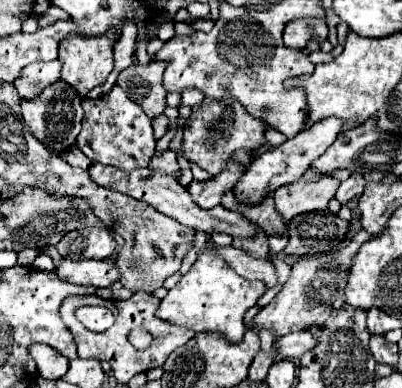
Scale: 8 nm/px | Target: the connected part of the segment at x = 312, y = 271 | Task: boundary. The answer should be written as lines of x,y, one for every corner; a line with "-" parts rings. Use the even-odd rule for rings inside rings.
361,228
351,240
343,240
337,248
323,254
305,256
299,262
295,262
291,266
291,276
283,284
281,292
265,308
261,308
253,320
267,330
275,330
277,338
289,332
303,330
307,326
323,326
331,310
341,308
345,304
345,286
353,264
353,256
357,256
357,250
363,246
363,242
371,238
373,236
365,228

